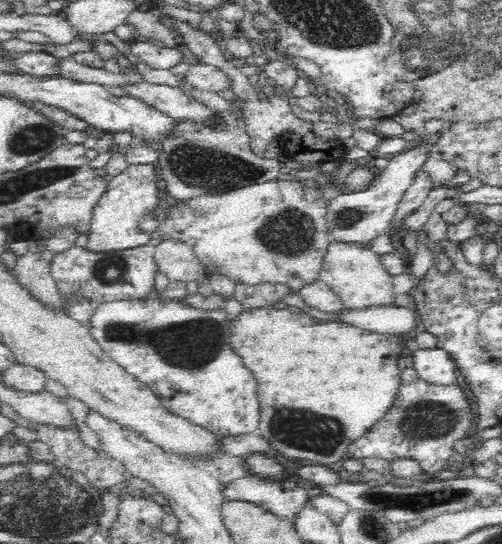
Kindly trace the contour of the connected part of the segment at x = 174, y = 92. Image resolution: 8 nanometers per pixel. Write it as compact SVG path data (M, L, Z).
M143 82L127 87L123 85L123 88L127 95L136 97L175 119L190 121L211 130L226 129L225 120L219 112L213 111L177 86Z

